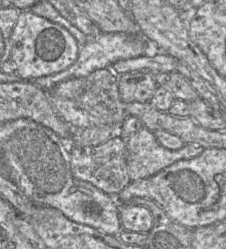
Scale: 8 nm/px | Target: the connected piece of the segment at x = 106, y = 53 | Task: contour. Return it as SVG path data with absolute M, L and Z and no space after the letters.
M138 32L135 34L126 33L109 33L102 34L99 33L94 39L88 40L84 43L79 50L77 60L66 70L59 72L57 74L48 75L40 77L33 80L37 86L44 90L52 89L56 84L66 81L72 78L85 78L95 70L109 69L110 66L124 59L136 58L139 56L154 56L161 53L157 44L148 38L146 38L142 33Z

